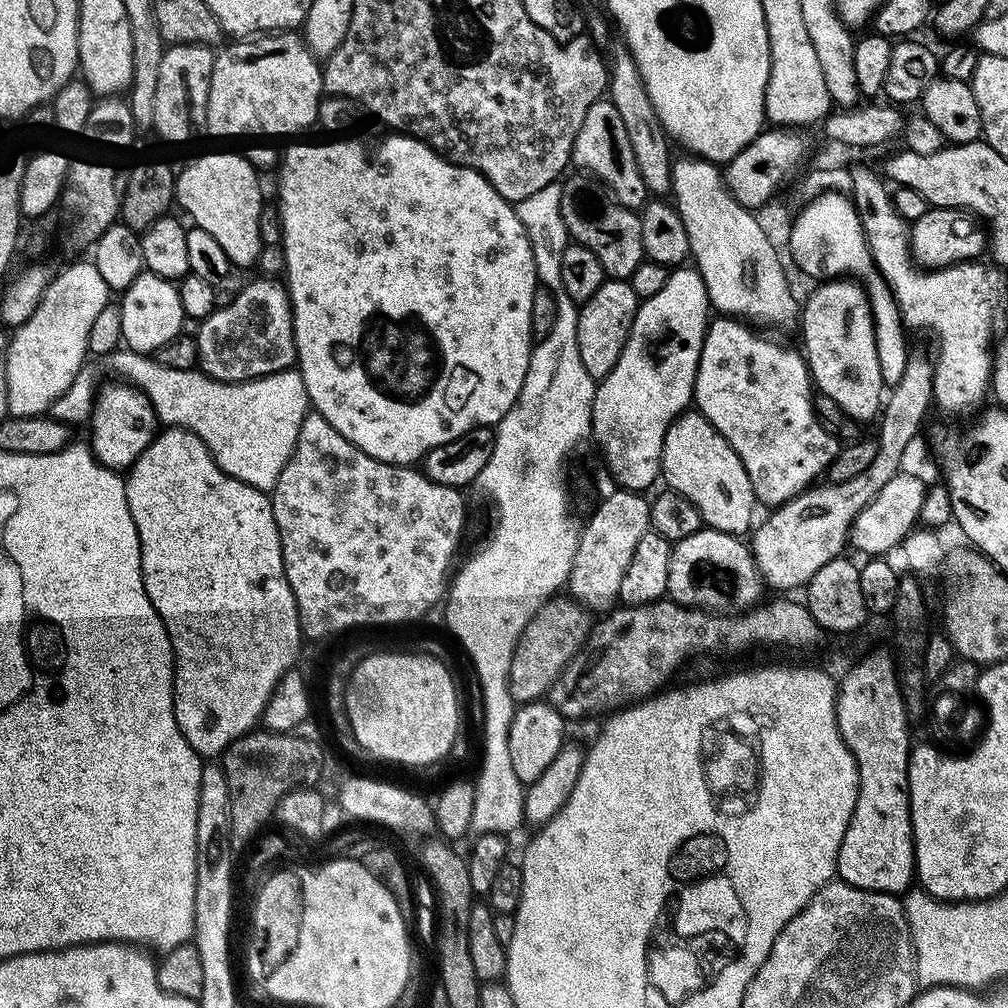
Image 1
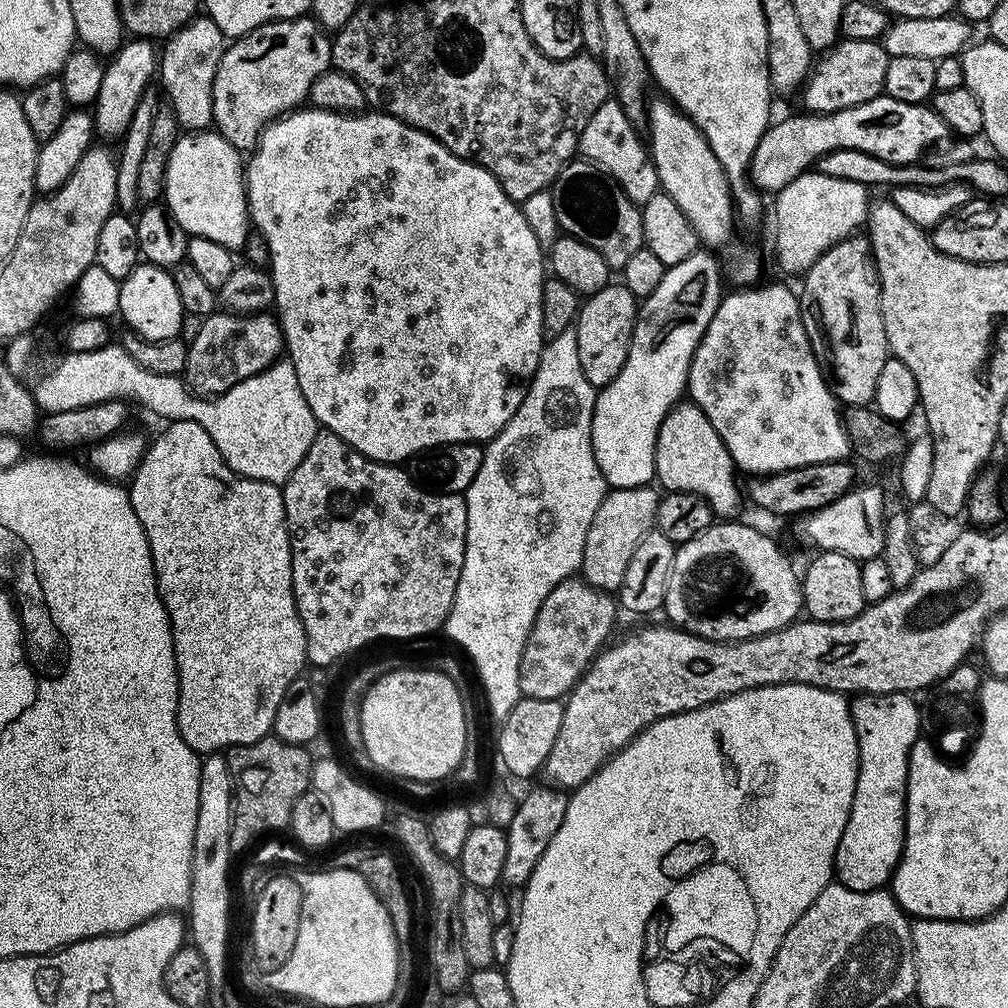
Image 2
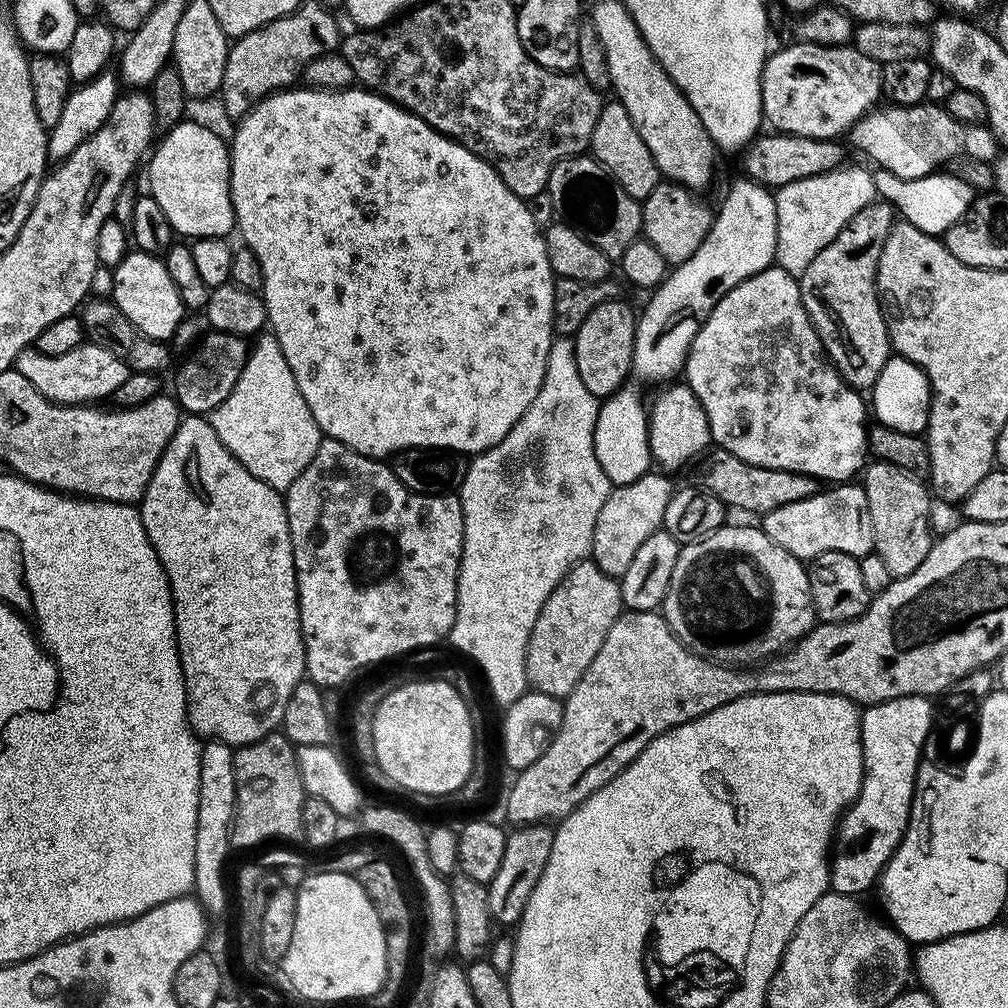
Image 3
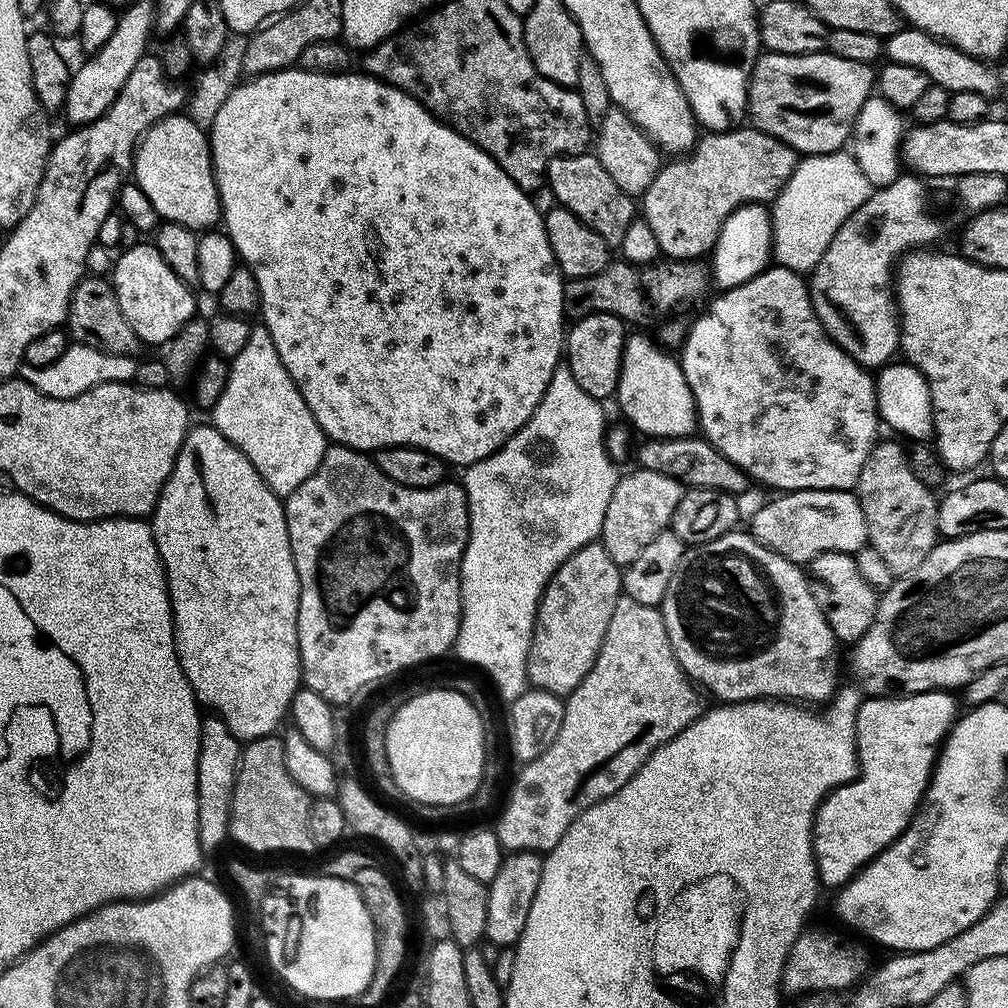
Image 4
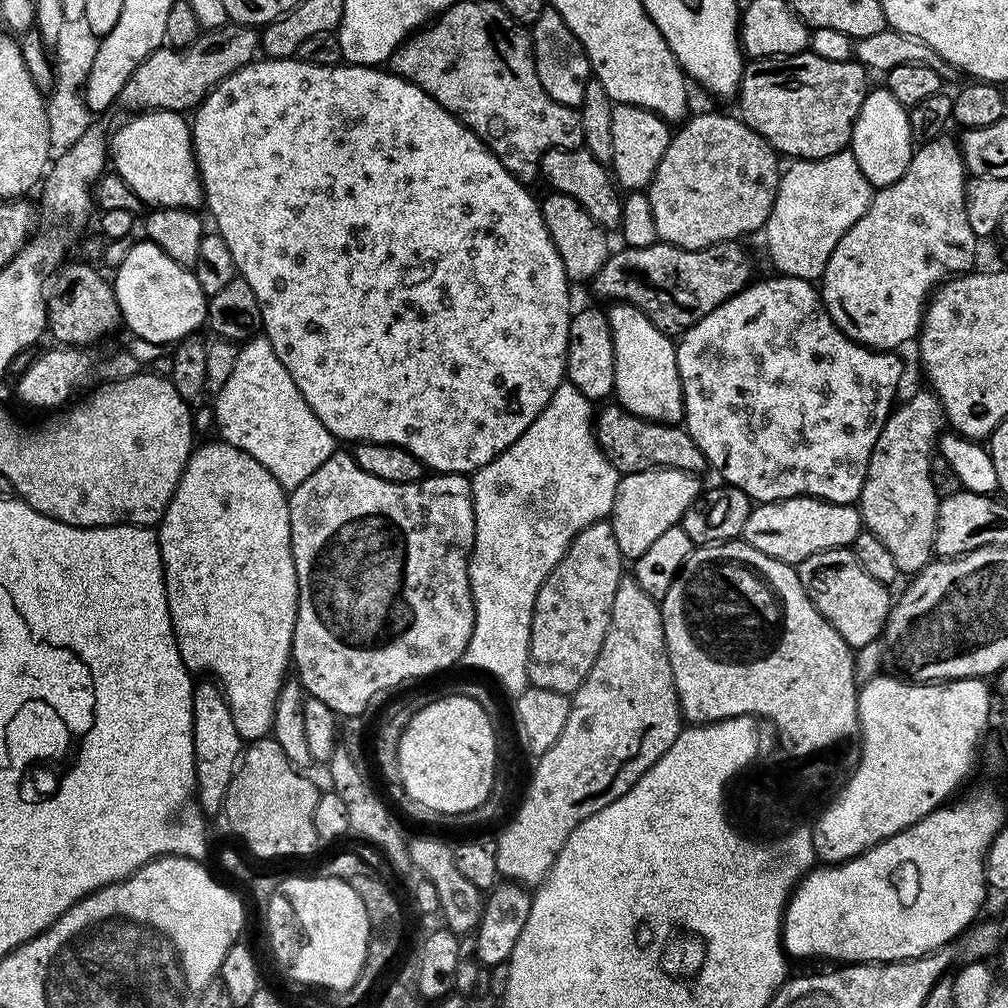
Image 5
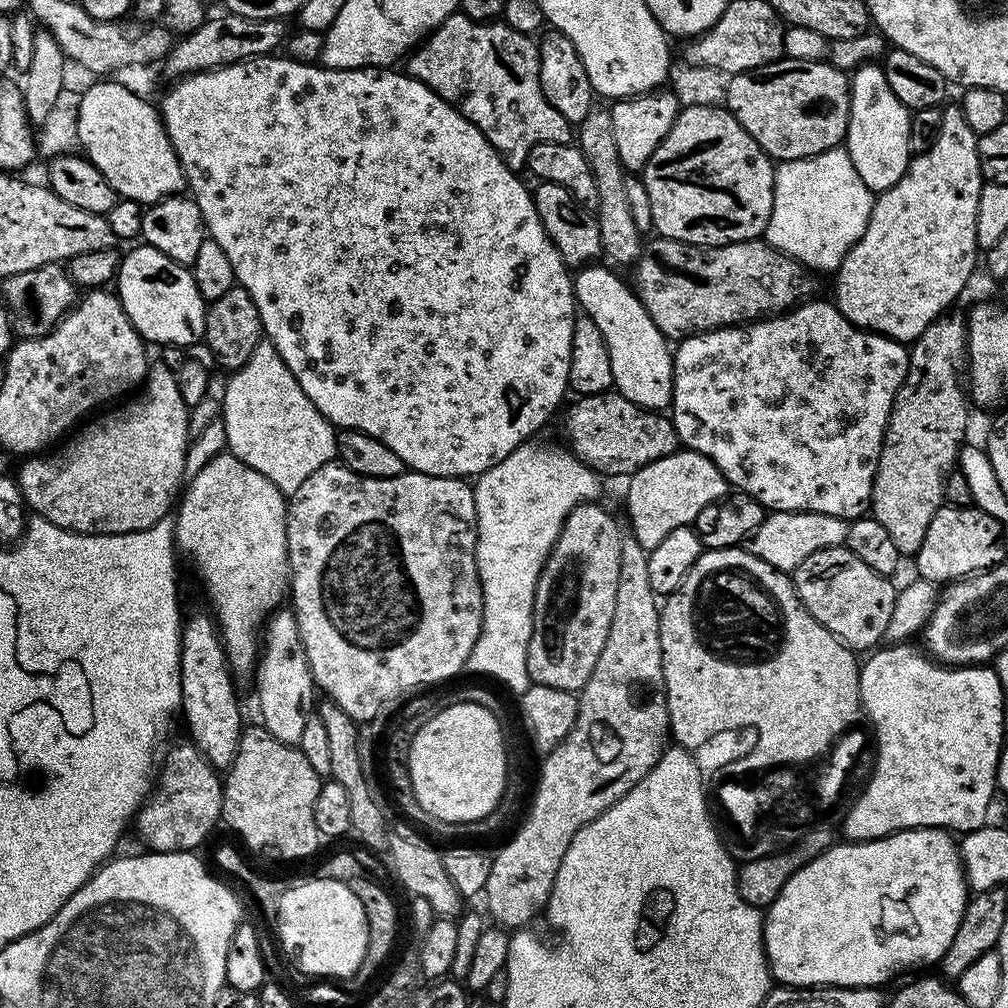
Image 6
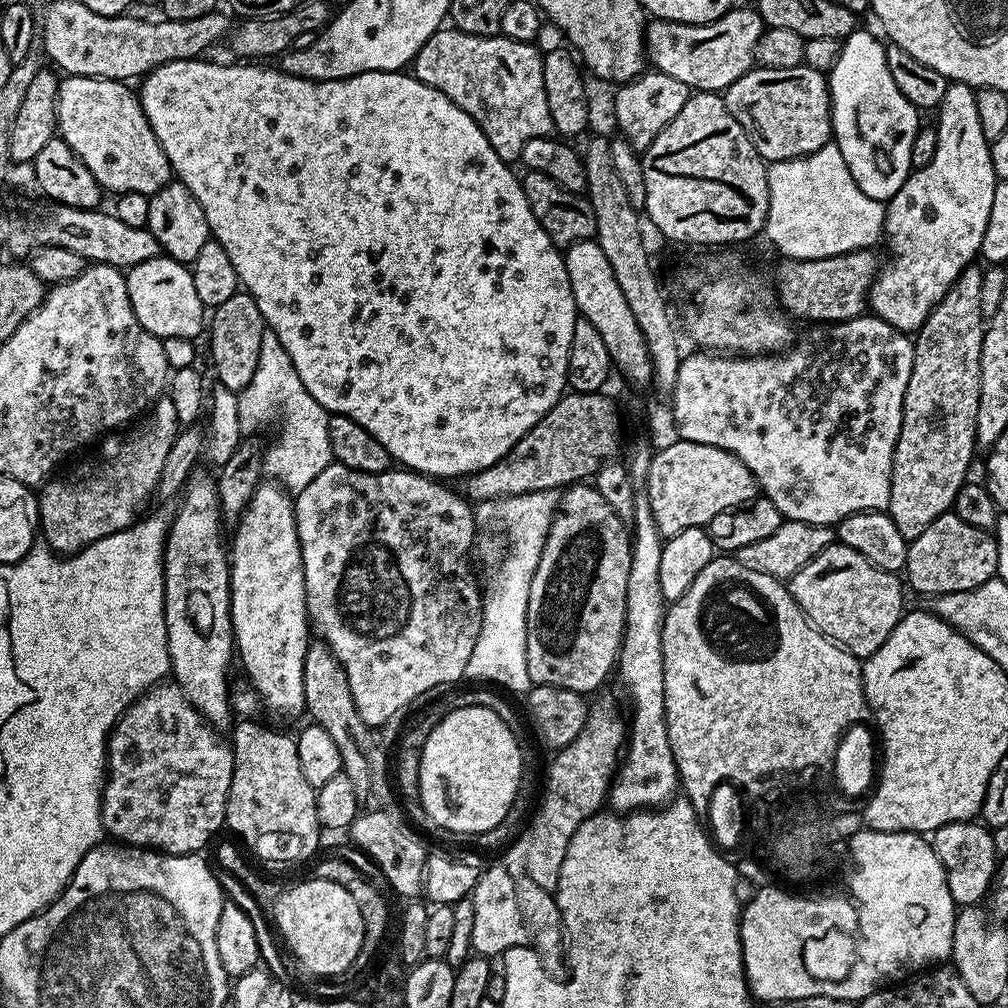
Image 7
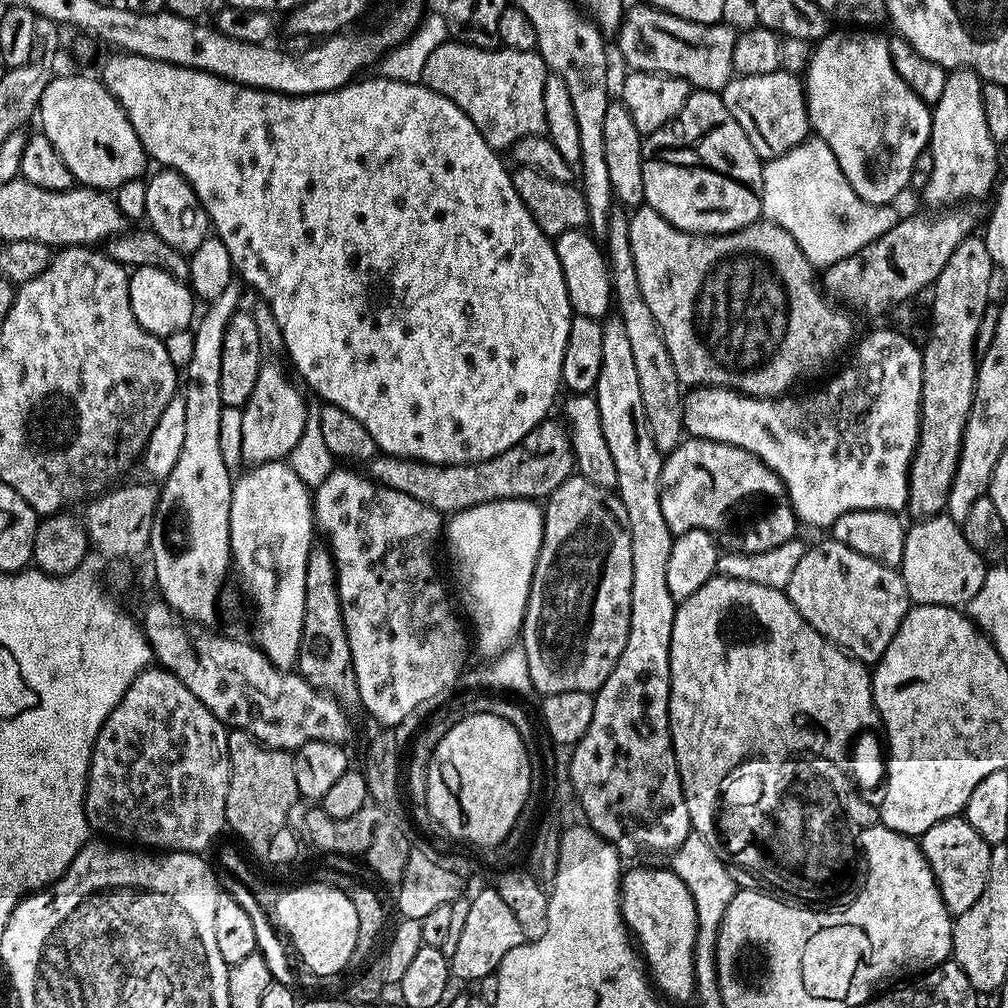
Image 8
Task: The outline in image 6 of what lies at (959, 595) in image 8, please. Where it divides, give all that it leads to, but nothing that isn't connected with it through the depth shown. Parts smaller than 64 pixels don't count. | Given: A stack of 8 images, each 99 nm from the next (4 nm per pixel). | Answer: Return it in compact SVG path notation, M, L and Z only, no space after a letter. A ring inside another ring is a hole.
M941 506L926 526L926 538L917 550L915 575L937 586L947 586L953 580L963 580L974 572L985 572L1005 563L1004 537L1006 531L997 518L975 506Z

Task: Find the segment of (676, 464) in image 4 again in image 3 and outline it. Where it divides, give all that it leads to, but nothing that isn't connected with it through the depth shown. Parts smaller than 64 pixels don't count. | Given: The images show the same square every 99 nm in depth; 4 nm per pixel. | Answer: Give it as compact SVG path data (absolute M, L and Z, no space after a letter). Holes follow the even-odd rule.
M716 448L707 457L706 470L701 485L712 491L725 507L734 507L757 516L763 516L779 506L789 505L790 502L802 501L812 497L820 490L820 482L813 476L798 474L786 470L774 470L770 467L754 466L743 462L733 452Z

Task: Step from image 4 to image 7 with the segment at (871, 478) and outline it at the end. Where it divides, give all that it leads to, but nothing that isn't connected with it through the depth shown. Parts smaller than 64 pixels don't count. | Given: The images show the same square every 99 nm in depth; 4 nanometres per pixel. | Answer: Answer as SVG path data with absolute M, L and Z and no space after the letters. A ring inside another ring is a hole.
M971 266L961 272L950 290L934 306L926 322L915 333L912 349L914 366L910 382L906 386L906 398L902 406L902 430L894 450L892 481L887 514L898 526L902 538L911 542L934 522L943 512L956 503L960 487L969 479L968 467L972 464L972 451L977 451L976 423L978 422L978 394L980 393L980 355L986 321L981 311L979 294L982 289L983 271Z

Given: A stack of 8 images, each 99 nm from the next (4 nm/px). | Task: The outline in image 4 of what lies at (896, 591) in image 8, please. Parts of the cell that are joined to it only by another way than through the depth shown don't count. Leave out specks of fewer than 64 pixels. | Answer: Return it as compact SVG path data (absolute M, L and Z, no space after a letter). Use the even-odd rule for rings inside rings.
M823 552L806 565L807 575L810 577L814 602L822 610L830 630L841 645L855 645L870 630L876 617L878 593L876 589L858 574L855 555L847 552Z

